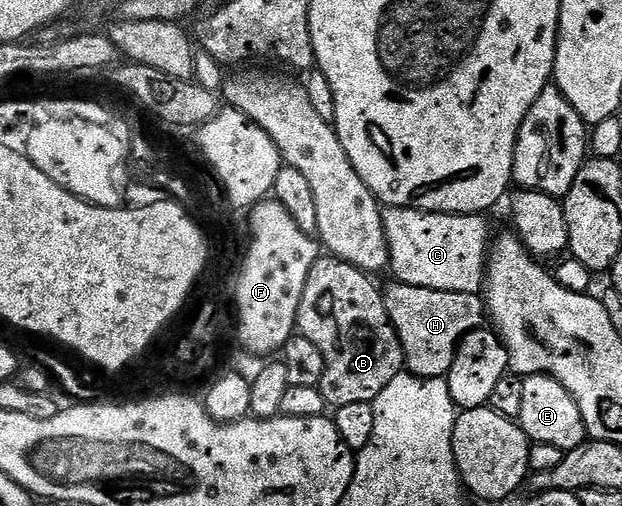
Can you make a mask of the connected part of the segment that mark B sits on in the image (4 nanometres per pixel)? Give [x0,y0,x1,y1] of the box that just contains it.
[297,255,405,407]

